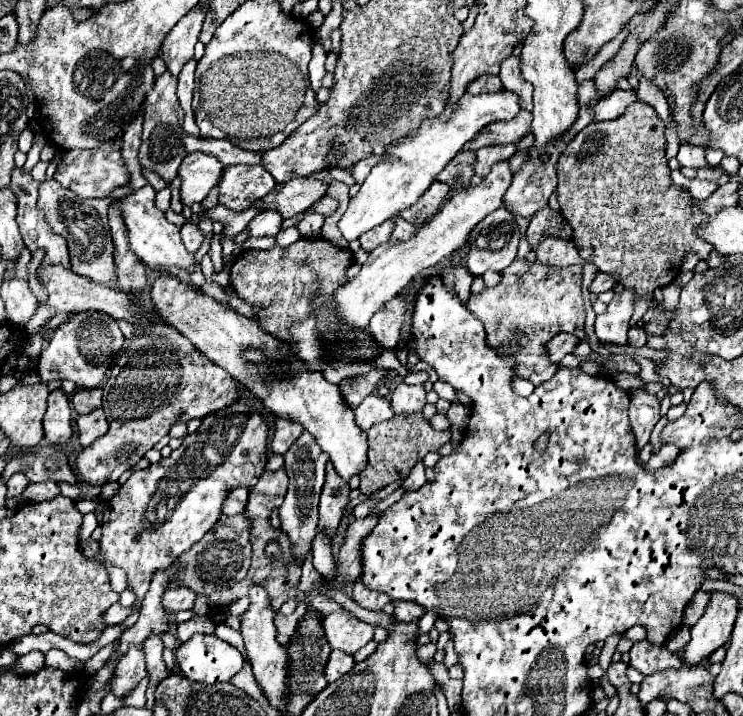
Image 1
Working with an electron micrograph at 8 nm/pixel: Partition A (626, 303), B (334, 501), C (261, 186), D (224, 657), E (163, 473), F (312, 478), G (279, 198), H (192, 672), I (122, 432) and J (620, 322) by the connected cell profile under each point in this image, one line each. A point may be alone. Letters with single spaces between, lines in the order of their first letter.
A J
B
C
D H
E
F
G
I

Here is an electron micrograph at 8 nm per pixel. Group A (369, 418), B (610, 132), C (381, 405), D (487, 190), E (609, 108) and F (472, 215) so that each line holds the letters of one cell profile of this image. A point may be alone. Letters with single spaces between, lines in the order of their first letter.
A C
B
D F
E

